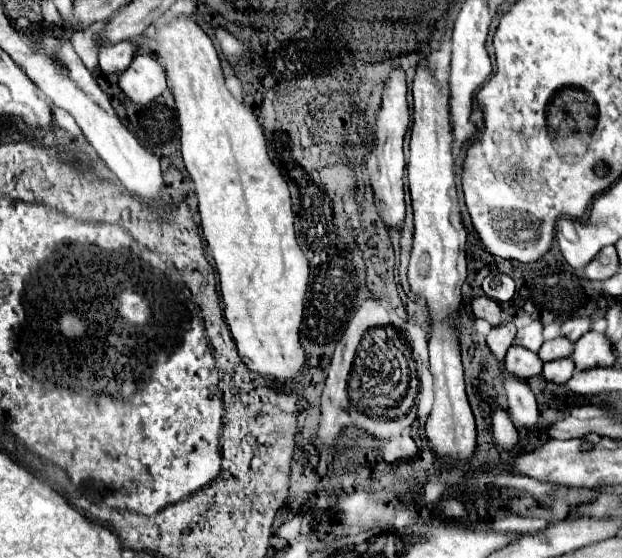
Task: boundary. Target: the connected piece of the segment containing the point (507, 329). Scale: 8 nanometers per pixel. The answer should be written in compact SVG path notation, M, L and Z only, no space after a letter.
M509 321L509 323L501 323L501 325L493 327L491 333L487 335L487 345L497 355L499 361L503 361L507 349L511 347L511 343L515 339L515 333L517 333L517 327Z

